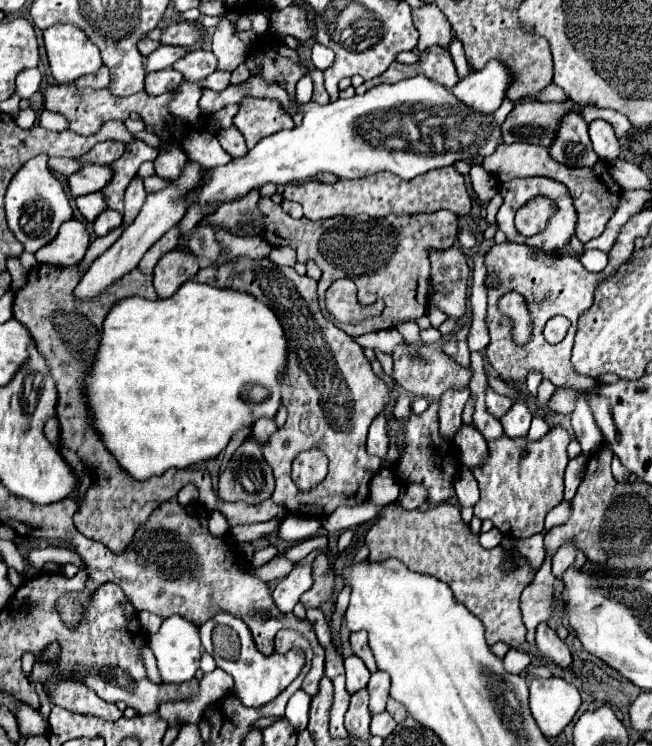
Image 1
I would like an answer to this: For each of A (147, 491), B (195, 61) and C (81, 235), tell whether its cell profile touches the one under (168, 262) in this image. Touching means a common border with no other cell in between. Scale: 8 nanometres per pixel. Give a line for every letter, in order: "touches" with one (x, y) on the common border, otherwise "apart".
A: touches (153, 287)
B: apart
C: apart

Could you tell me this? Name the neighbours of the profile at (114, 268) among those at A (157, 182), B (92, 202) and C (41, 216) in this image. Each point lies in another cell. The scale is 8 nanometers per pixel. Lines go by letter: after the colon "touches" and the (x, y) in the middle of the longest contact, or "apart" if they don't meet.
A: touches (162, 188)
B: apart
C: apart

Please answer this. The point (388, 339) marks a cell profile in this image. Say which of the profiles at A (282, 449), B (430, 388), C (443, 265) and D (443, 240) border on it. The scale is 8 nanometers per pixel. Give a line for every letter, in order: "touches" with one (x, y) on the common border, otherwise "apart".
A: touches (358, 343)
B: touches (397, 347)
C: apart
D: touches (375, 330)

